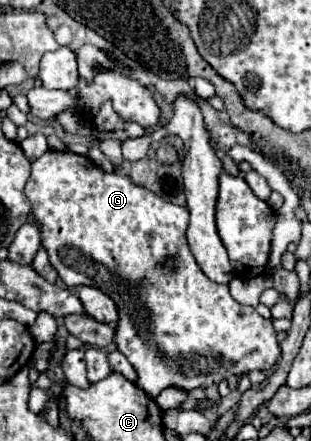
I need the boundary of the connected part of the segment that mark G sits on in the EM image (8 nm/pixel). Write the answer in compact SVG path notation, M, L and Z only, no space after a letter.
M47 151L45 155L41 155L39 159L35 159L31 163L31 177L27 179L25 185L25 197L31 201L31 213L35 217L35 221L39 223L41 229L41 245L45 247L51 265L57 269L59 279L67 285L67 287L79 287L79 285L89 285L95 289L101 289L105 295L109 295L119 311L119 323L115 329L115 343L117 349L129 359L129 363L135 367L139 379L137 385L151 397L157 399L157 393L161 393L167 387L177 387L177 389L185 389L185 391L193 391L193 389L207 389L213 383L221 383L223 379L231 377L231 375L245 375L251 371L269 371L275 361L279 359L281 351L279 351L279 343L277 343L277 331L273 327L271 319L263 319L253 307L241 305L237 301L233 301L229 287L227 285L219 285L213 283L205 277L205 273L201 271L201 267L197 265L187 237L185 237L185 229L189 227L189 211L185 207L173 205L169 201L163 201L161 197L157 197L155 193L151 193L149 189L135 185L127 175L121 173L105 173L103 169L99 169L89 157L85 155L75 155L69 151Z

